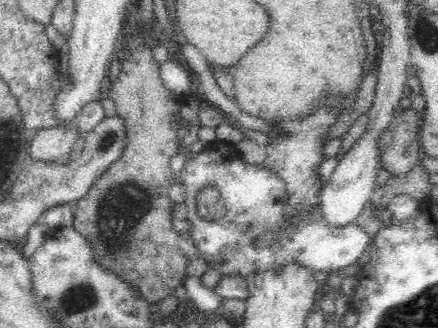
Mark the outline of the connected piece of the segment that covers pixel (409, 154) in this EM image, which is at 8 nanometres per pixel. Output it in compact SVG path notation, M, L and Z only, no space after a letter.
M398 109L379 141L380 168L390 176L407 176L421 161L421 116L415 109Z

